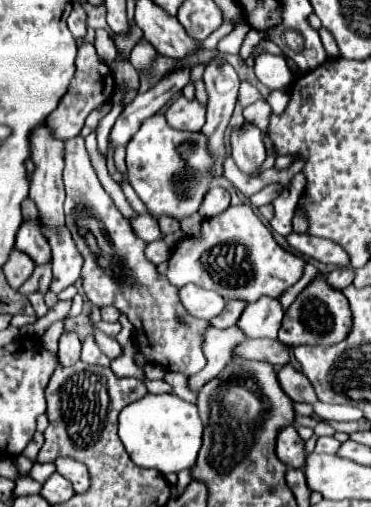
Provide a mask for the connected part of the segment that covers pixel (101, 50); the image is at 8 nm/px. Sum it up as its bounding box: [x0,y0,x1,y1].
[95,29,117,65]

